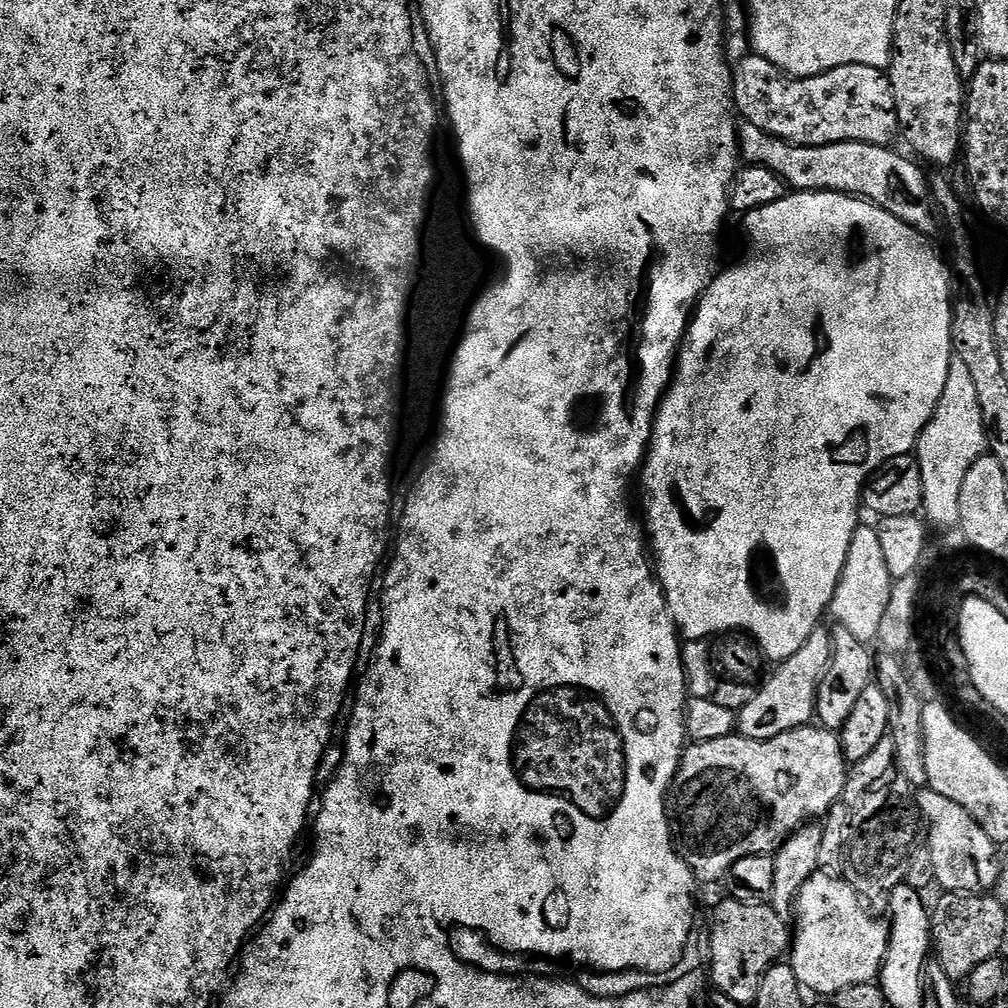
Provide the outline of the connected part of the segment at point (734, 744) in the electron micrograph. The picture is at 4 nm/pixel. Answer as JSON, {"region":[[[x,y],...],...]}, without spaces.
{"region":[[[823,726],[795,728],[769,740],[751,740],[745,736],[733,734],[726,738],[714,738],[714,742],[689,743],[684,749],[683,756],[680,757],[680,768],[672,780],[670,795],[666,801],[668,819],[672,825],[672,843],[676,845],[680,857],[687,862],[688,869],[692,871],[692,875],[697,881],[725,879],[730,866],[734,866],[734,862],[738,862],[738,858],[775,853],[781,843],[787,840],[793,832],[798,831],[803,824],[809,823],[809,821],[816,822],[826,817],[835,804],[841,803],[844,787],[848,781],[849,767],[848,761],[844,758],[839,735]]]}

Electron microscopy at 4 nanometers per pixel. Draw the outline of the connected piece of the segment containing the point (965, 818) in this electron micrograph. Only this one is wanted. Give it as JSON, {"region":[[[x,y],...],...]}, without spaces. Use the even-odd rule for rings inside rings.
{"region":[[[931,790],[915,793],[916,806],[926,825],[926,849],[934,864],[937,885],[944,887],[945,893],[988,894],[997,887],[1000,878],[1001,857],[996,857],[998,845],[978,826],[971,814],[962,810],[958,802],[942,798],[942,794]]]}

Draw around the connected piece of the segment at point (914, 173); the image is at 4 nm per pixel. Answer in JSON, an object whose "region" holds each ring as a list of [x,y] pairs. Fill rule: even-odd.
{"region":[[[741,119],[736,125],[736,138],[740,142],[740,155],[744,164],[766,166],[766,170],[774,170],[784,180],[789,189],[797,192],[840,192],[844,196],[859,196],[885,208],[894,218],[906,222],[911,228],[927,233],[938,221],[936,197],[932,194],[929,173],[919,168],[915,159],[907,160],[904,156],[892,152],[891,147],[883,144],[867,144],[866,142],[834,142],[826,146],[802,146],[791,144],[777,136],[766,134],[766,130],[758,130],[749,120]]]}

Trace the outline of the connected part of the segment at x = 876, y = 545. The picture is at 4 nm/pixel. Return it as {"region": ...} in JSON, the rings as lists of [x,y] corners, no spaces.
{"region":[[[857,527],[850,542],[850,554],[846,558],[842,578],[832,599],[830,616],[836,619],[835,623],[839,627],[850,630],[854,638],[865,642],[875,641],[878,637],[878,626],[882,626],[882,614],[886,614],[886,602],[890,602],[893,583],[894,579],[887,569],[875,527]]]}

